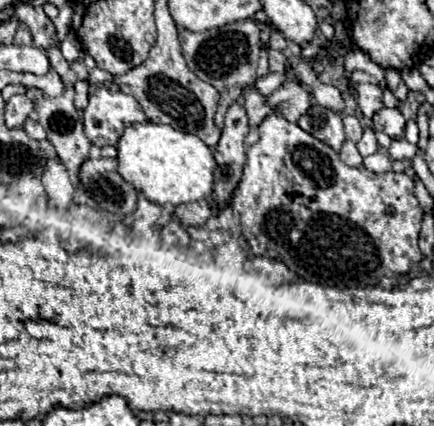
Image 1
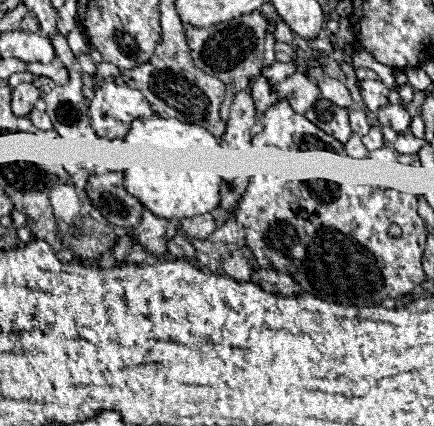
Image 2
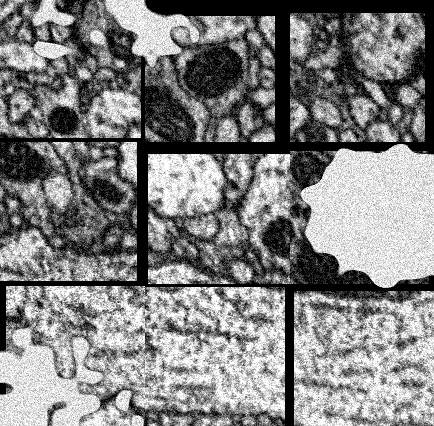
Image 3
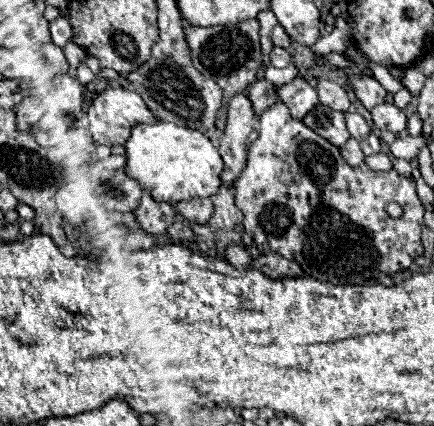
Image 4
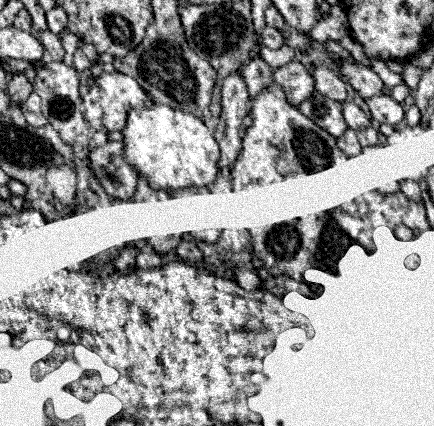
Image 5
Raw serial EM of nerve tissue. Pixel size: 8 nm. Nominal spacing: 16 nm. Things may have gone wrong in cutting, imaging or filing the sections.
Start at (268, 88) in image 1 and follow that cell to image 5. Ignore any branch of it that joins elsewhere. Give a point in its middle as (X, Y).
(279, 58)

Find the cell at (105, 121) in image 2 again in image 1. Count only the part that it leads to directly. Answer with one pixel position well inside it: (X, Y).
(109, 112)

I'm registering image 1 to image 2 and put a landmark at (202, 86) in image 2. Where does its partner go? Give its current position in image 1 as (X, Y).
(197, 92)

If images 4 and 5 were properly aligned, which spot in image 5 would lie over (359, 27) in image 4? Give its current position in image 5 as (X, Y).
(357, 18)

